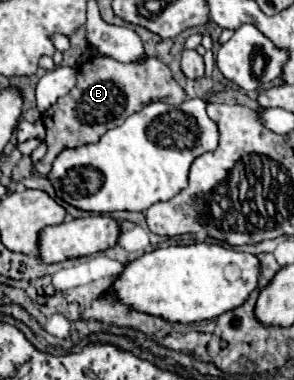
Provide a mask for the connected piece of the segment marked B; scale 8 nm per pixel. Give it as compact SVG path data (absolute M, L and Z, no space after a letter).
M92 56L86 60L78 70L76 86L54 106L50 106L42 114L42 122L50 128L46 130L46 156L34 164L34 168L46 176L52 168L54 158L64 148L82 146L88 142L98 142L104 132L114 126L120 126L130 114L138 112L142 106L162 100L166 104L182 104L182 88L172 78L166 64L158 58L146 58L144 62L130 62L122 64L118 60L110 60L106 56Z

